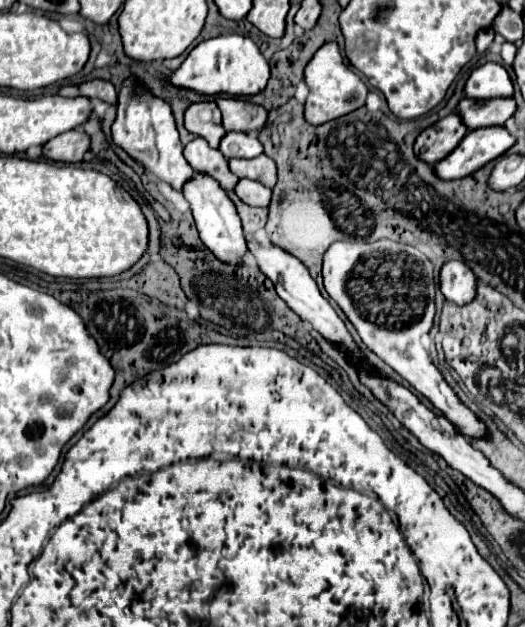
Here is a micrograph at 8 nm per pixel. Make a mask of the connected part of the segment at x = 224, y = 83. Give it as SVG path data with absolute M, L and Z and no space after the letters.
M224 34L200 42L186 56L182 66L170 74L170 84L178 88L192 88L200 94L228 94L228 96L250 96L264 90L270 78L270 66L260 54L258 46L240 34Z

